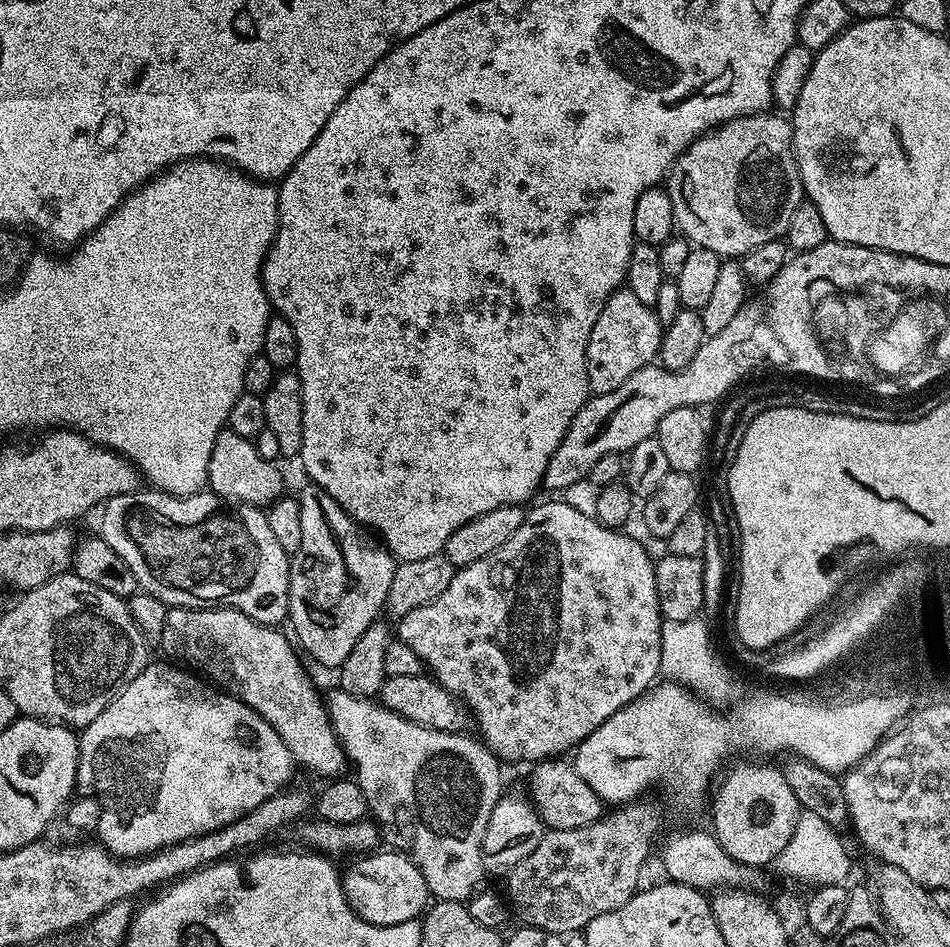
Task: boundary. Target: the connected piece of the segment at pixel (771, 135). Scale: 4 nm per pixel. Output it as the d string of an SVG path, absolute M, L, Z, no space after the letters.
M775 111L759 112L753 116L739 116L730 122L713 128L712 131L699 136L693 144L685 150L681 156L672 163L672 171L666 177L666 187L670 194L670 202L674 202L674 218L676 227L682 233L685 240L695 247L714 250L721 258L742 258L750 250L758 250L758 246L766 246L766 242L774 242L784 237L790 226L790 218L794 210L806 199L804 187L800 181L800 171L796 161L796 152L792 148L792 122L787 115L777 114Z

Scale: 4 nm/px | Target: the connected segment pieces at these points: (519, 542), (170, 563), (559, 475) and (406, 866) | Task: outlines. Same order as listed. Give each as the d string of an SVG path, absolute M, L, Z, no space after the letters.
M548 498L545 504L540 504L537 508L528 508L524 514L522 526L518 526L518 530L514 530L514 534L510 534L510 538L506 538L506 542L502 542L502 546L498 546L498 550L494 550L494 554L486 554L486 558L478 558L478 562L474 562L470 566L459 569L454 574L454 578L450 578L450 586L446 586L446 590L442 590L442 594L438 594L438 598L434 598L434 602L430 602L426 606L418 606L418 610L410 610L410 614L399 617L400 632L398 639L406 642L406 646L410 646L410 650L414 650L414 654L418 654L418 658L424 661L427 671L440 683L446 690L453 692L456 697L464 701L464 705L469 713L474 717L474 724L480 727L478 736L483 743L488 745L490 751L501 761L507 760L532 760L531 762L539 762L549 758L559 757L564 751L575 749L576 745L581 744L594 730L598 730L598 726L602 726L602 722L606 722L606 718L610 718L610 714L614 714L618 710L622 710L628 704L633 704L640 696L649 691L657 683L658 677L661 675L660 663L662 662L662 626L664 620L660 615L660 607L658 606L658 590L654 582L654 574L656 573L656 565L653 557L648 557L648 552L635 540L632 536L623 536L623 531L607 528L600 524L596 517L587 512L579 512L572 504L563 504L562 501L556 500L560 498Z
M137 490L127 492L121 496L111 496L103 505L102 511L104 513L100 516L100 528L98 528L98 535L107 542L110 550L114 550L114 554L118 554L118 558L122 558L122 562L126 562L126 566L130 566L130 570L134 570L134 578L137 585L143 591L154 594L154 598L158 598L163 604L177 608L223 606L246 614L250 619L259 624L280 626L280 623L285 623L288 615L288 570L290 567L290 556L289 553L282 550L282 545L279 544L278 538L274 538L273 532L270 531L270 522L264 508L255 508L253 504L229 502L224 497L215 495L208 490L201 490L194 493L193 496L172 496L168 492L159 490L144 491Z
M756 312L734 314L730 326L726 326L726 330L722 330L722 334L707 337L704 345L698 350L698 354L694 354L694 358L690 358L686 367L673 370L663 366L649 366L642 370L634 370L634 374L630 374L630 378L626 378L626 382L622 382L622 386L618 386L618 390L610 390L610 394L592 396L584 403L582 410L578 410L574 422L570 422L570 426L562 438L558 450L554 450L554 454L550 458L550 466L546 466L543 487L552 491L549 493L556 494L559 493L556 492L559 488L572 488L579 480L587 481L591 467L606 454L616 452L626 454L631 448L638 446L638 442L642 442L642 438L655 436L658 422L662 422L662 418L666 418L666 414L670 414L670 410L700 408L705 406L704 404L714 403L715 400L723 401L734 387L729 384L728 380L724 380L724 372L720 372L720 368L716 368L716 360L720 360L720 356L724 356L724 360L732 360L732 352L728 352L728 344L732 344L732 336L744 336L744 332L748 332L748 328L756 328Z
M395 850L380 851L361 855L357 864L343 869L342 887L348 905L374 926L394 926L398 922L417 919L430 900L426 878L422 878L418 866L407 854Z

